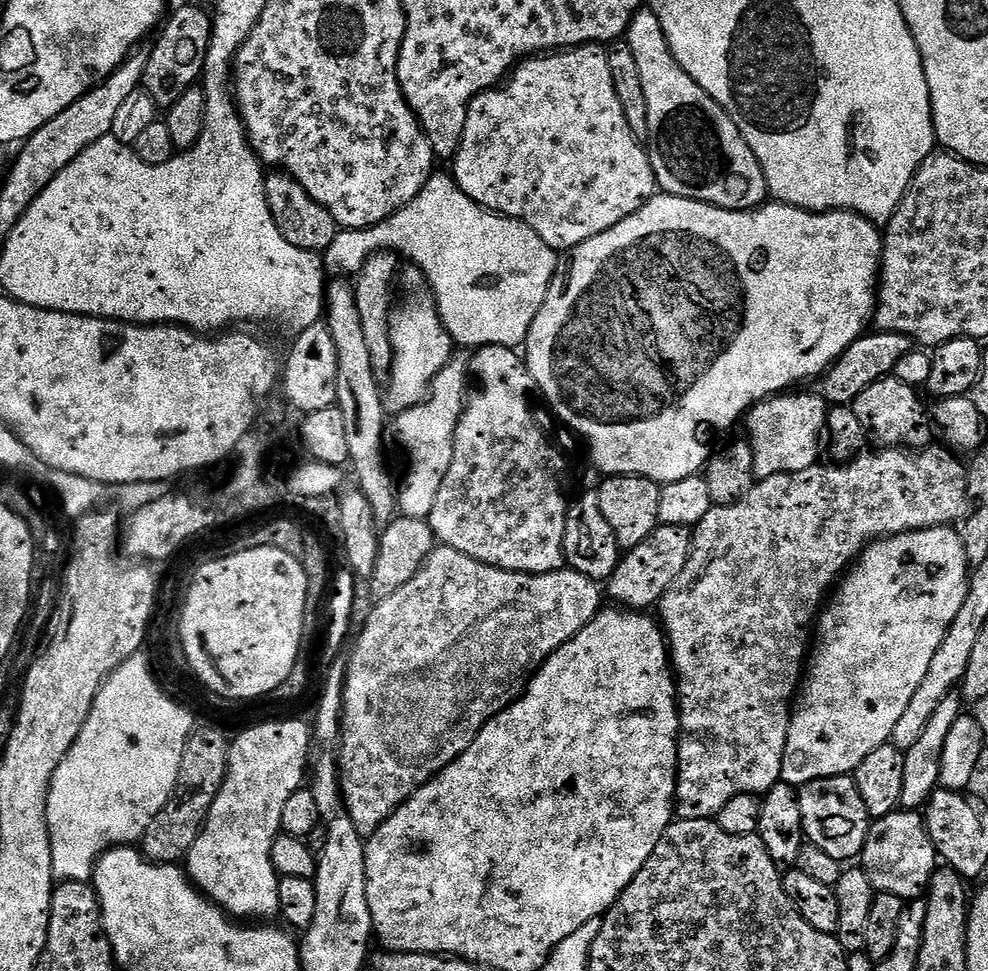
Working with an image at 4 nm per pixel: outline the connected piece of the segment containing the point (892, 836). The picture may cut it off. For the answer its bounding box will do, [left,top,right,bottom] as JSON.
[858,810,938,902]

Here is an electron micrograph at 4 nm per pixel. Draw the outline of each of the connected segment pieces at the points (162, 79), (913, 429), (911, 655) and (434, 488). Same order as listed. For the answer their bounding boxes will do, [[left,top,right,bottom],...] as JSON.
[[142,4,212,110],[851,375,934,450],[781,527,970,786],[396,354,470,520]]

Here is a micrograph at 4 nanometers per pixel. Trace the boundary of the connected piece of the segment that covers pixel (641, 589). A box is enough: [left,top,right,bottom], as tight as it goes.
[607,523,694,610]

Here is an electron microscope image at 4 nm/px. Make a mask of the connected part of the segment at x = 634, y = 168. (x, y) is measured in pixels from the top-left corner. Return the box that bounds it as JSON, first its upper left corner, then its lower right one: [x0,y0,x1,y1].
[452,44,658,254]

